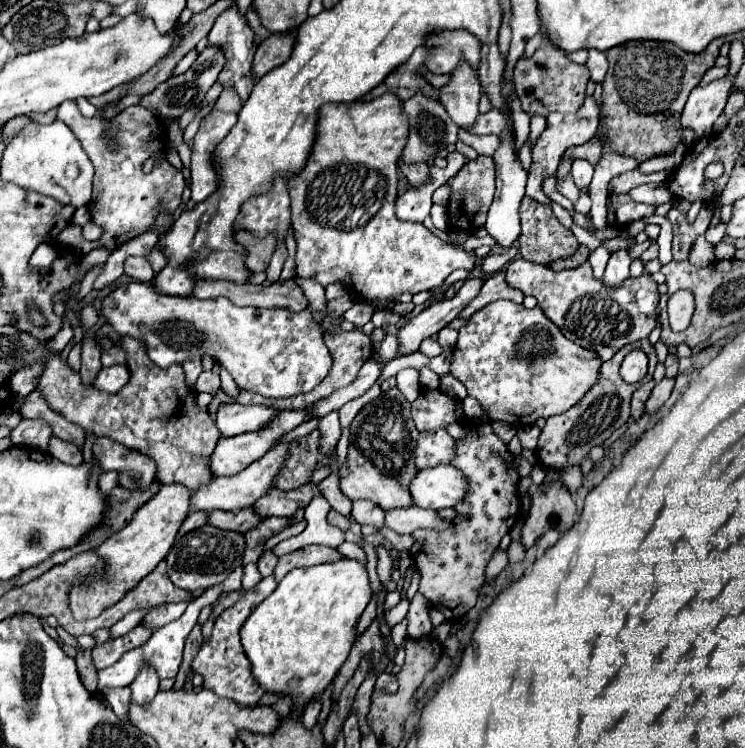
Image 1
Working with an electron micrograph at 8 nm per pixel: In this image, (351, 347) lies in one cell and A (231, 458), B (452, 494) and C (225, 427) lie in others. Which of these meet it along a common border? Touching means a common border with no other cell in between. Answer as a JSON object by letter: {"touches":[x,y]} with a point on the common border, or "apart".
{"A":{"touches":[294,409]},"B":"apart","C":{"touches":[275,406]}}

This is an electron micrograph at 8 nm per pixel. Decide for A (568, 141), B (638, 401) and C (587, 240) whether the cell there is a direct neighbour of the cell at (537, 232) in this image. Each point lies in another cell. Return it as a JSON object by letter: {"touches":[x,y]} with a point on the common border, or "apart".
{"A":{"touches":[536,200]},"B":"apart","C":{"touches":[574,236]}}

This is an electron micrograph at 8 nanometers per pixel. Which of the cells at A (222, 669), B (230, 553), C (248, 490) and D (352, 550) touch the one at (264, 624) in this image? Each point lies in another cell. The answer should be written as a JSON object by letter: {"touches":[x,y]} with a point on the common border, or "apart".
{"A":{"touches":[243,646]},"B":"apart","C":"apart","D":{"touches":[355,559]}}

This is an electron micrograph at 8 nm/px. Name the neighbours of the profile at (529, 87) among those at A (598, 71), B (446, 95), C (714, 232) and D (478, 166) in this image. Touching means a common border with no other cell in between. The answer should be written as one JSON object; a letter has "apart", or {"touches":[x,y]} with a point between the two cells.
{"A":{"touches":[588,70]},"B":"apart","C":"apart","D":"apart"}

